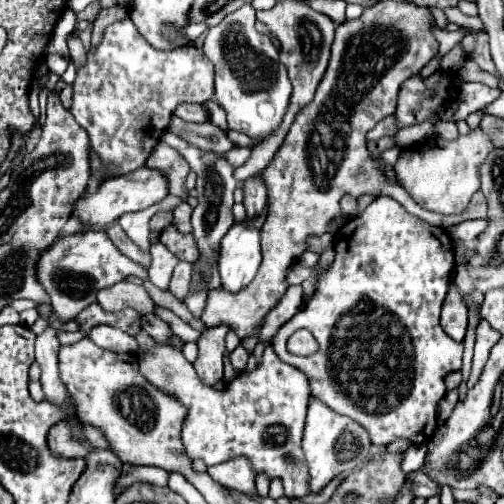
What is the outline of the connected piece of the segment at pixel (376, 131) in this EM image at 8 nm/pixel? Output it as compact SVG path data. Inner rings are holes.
M390 115L390 117L382 119L374 129L370 130L370 133L368 133L368 139L392 137L396 131L398 131L398 127L396 127L396 119L394 119L394 115Z

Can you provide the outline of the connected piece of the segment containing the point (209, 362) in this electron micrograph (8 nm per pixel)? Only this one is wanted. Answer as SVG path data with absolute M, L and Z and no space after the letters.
M220 323L214 325L210 329L206 329L198 341L198 359L194 363L194 369L198 373L198 377L202 379L202 383L206 385L214 385L218 381L222 381L224 377L224 337L230 331L228 325Z

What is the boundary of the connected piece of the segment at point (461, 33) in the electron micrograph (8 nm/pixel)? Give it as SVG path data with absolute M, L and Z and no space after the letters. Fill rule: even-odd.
M437 25L432 28L434 36L439 43L439 50L437 56L443 58L445 53L451 50L463 37L471 32L469 29L461 27L459 30L451 32L447 30L440 30Z

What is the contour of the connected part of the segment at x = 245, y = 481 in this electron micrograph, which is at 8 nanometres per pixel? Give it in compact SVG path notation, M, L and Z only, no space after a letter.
M234 459L234 463L222 463L210 467L210 477L224 483L224 487L236 489L236 491L256 491L254 489L254 475L250 473L250 463L244 459Z

